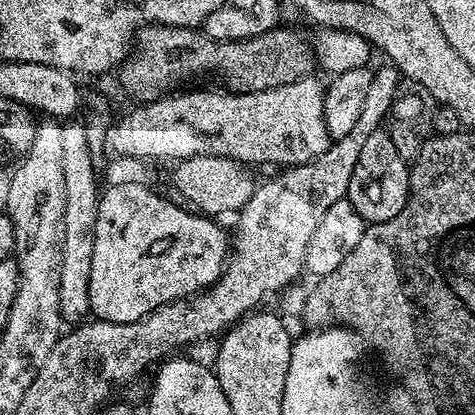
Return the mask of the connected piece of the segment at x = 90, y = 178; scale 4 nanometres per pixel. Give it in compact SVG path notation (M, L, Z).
M72 120L62 125L62 169L66 180L66 216L58 290L60 317L67 321L69 318L72 324L87 319L90 314L90 260L94 256L96 209L102 193L101 187L96 187L97 163L90 152L90 144L86 144L88 127L83 121L76 121Z

